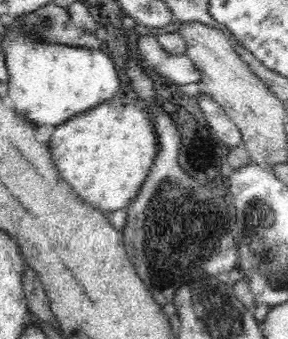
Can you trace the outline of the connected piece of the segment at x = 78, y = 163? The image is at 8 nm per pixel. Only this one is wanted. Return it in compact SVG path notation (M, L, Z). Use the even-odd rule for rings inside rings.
M115 95L57 125L50 134L49 146L59 176L67 181L82 201L103 213L126 209L133 203L145 178L149 177L149 168L158 152L157 136L150 114L139 100L124 95Z

